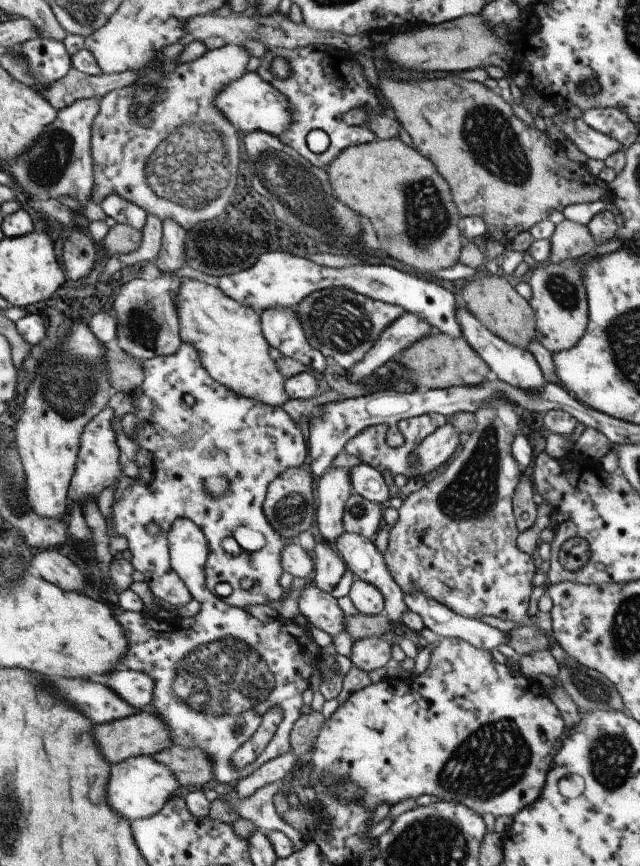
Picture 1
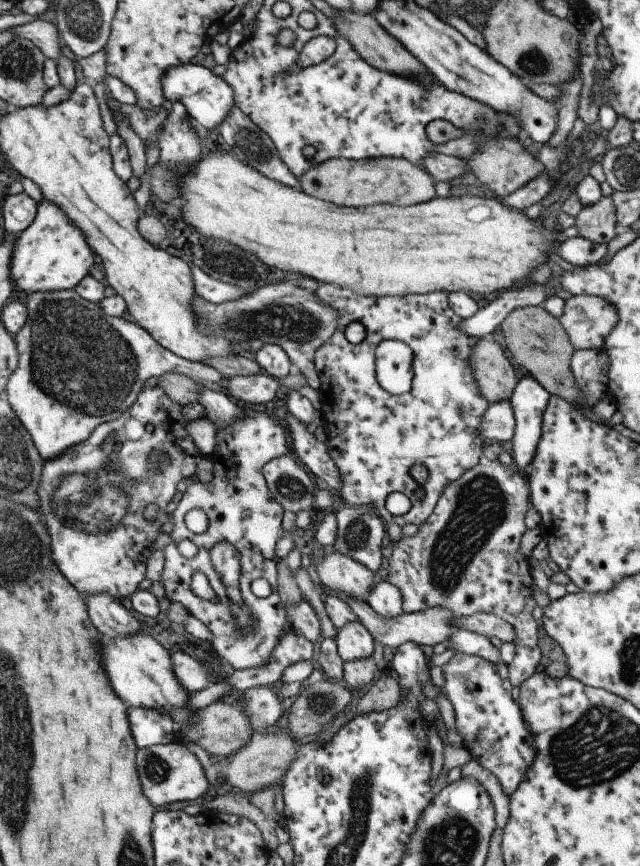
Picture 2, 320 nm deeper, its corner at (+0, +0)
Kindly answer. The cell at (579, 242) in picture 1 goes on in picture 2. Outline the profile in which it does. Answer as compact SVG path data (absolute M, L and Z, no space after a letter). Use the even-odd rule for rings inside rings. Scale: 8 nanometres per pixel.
M609 195L602 196L595 204L582 207L575 216L574 227L579 237L593 244L606 245L619 231L615 217L612 198Z

